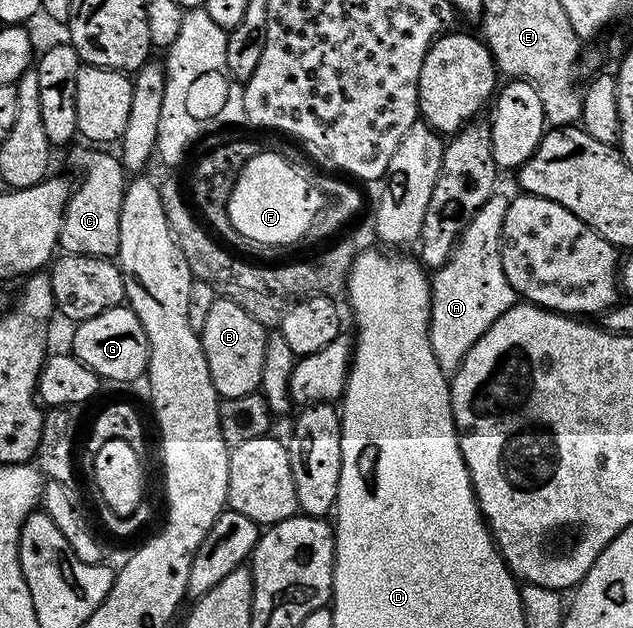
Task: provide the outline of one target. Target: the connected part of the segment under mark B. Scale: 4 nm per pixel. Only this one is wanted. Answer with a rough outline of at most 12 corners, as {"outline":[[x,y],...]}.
{"outline":[[217,298],[198,331],[217,396],[259,389],[265,325]]}

